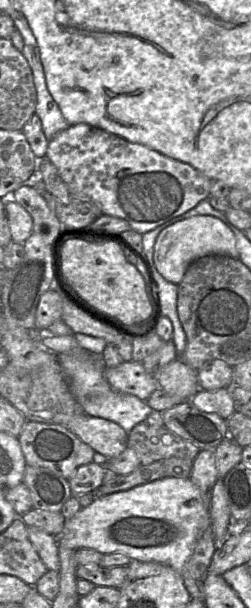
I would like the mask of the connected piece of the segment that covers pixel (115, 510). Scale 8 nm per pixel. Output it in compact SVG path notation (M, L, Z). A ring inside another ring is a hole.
M167 477L97 496L89 506L65 520L59 537L73 550L90 548L103 555L120 553L135 561L162 563L181 573L208 526L207 502L190 477Z

